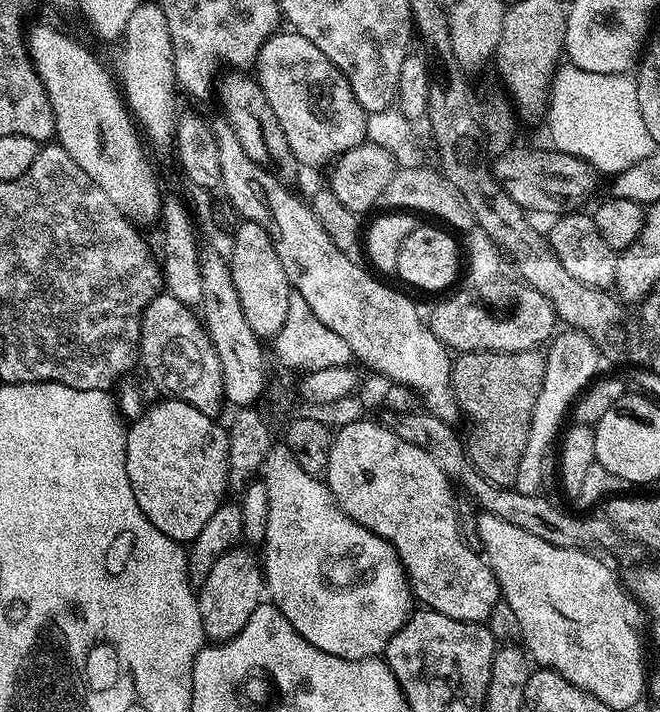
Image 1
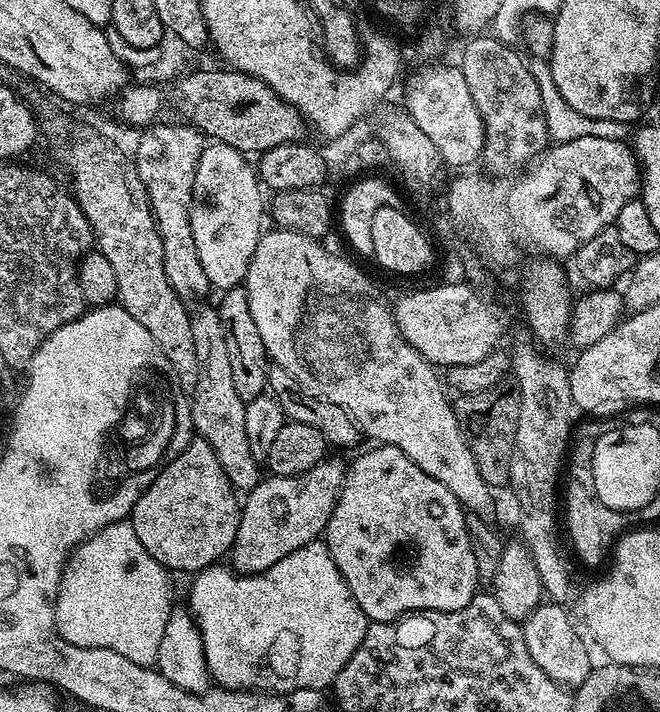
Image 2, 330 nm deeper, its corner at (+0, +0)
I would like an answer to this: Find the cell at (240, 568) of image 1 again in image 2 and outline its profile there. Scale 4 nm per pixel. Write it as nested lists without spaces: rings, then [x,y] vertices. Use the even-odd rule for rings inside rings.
[[[325,458],[297,476],[269,475],[255,484],[242,500],[238,534],[230,553],[231,567],[240,574],[265,572],[303,544],[317,543],[330,522],[345,471],[343,463]]]

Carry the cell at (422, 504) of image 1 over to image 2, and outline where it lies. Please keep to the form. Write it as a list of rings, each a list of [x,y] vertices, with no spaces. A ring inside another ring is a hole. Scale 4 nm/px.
[[[382,444],[372,446],[369,452],[362,453],[352,465],[350,463],[347,465],[344,485],[340,487],[336,505],[330,514],[330,522],[324,529],[323,539],[327,543],[346,586],[350,586],[350,594],[354,602],[358,602],[360,609],[368,615],[369,621],[391,622],[414,612],[453,612],[462,610],[478,594],[478,566],[474,566],[474,550],[470,550],[470,538],[464,521],[465,515],[464,505],[458,502],[458,498],[454,498],[450,490],[446,490],[446,486],[442,486],[442,482],[438,482],[438,478],[430,478],[430,474],[426,474],[426,470],[422,470],[410,458],[406,458],[402,450],[389,444]]]

